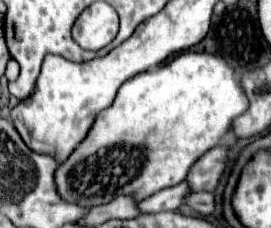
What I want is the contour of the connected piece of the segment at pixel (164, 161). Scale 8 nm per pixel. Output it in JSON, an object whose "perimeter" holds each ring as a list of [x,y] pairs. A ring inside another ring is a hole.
{"perimeter":[[[183,52],[159,68],[129,78],[129,82],[121,86],[113,106],[97,116],[87,138],[75,148],[69,160],[57,168],[57,190],[67,202],[79,206],[101,206],[121,194],[133,194],[139,200],[163,188],[177,186],[187,178],[191,166],[233,130],[233,120],[249,108],[247,102],[235,68],[227,64],[223,56]]]}

